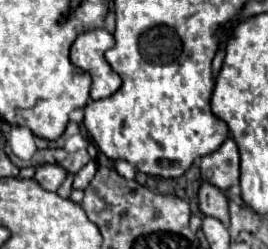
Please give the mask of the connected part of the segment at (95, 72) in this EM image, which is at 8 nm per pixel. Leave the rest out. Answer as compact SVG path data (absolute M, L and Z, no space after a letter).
M98 27L88 29L76 37L76 41L70 47L70 61L86 71L92 77L92 99L104 99L118 91L122 85L120 77L112 71L112 67L104 59L104 51L114 45L114 37Z

